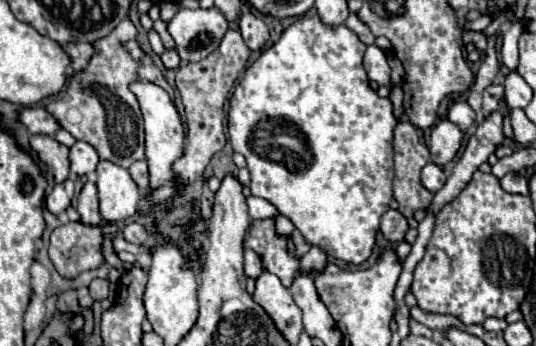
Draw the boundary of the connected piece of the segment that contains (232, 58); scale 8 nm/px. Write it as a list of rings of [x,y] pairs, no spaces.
[[[228,29],[220,47],[214,53],[210,53],[206,59],[198,61],[198,63],[188,63],[178,69],[176,87],[180,91],[184,111],[186,111],[186,123],[188,123],[188,147],[186,147],[184,155],[174,163],[174,171],[178,175],[180,187],[186,187],[192,181],[196,181],[204,173],[212,155],[224,147],[224,143],[226,143],[224,103],[228,101],[234,81],[246,69],[248,59],[250,59],[250,49],[242,41],[240,31]]]

